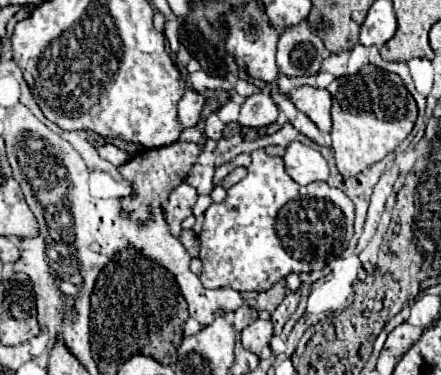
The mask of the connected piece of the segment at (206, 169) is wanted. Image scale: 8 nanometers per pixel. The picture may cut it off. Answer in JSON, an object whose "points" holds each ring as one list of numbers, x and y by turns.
{"points":[[196,164,196,166,190,170,186,182,188,182,190,186,194,186,194,188,198,190,198,194,210,194,212,188,214,188,212,178,214,178,214,166]]}

